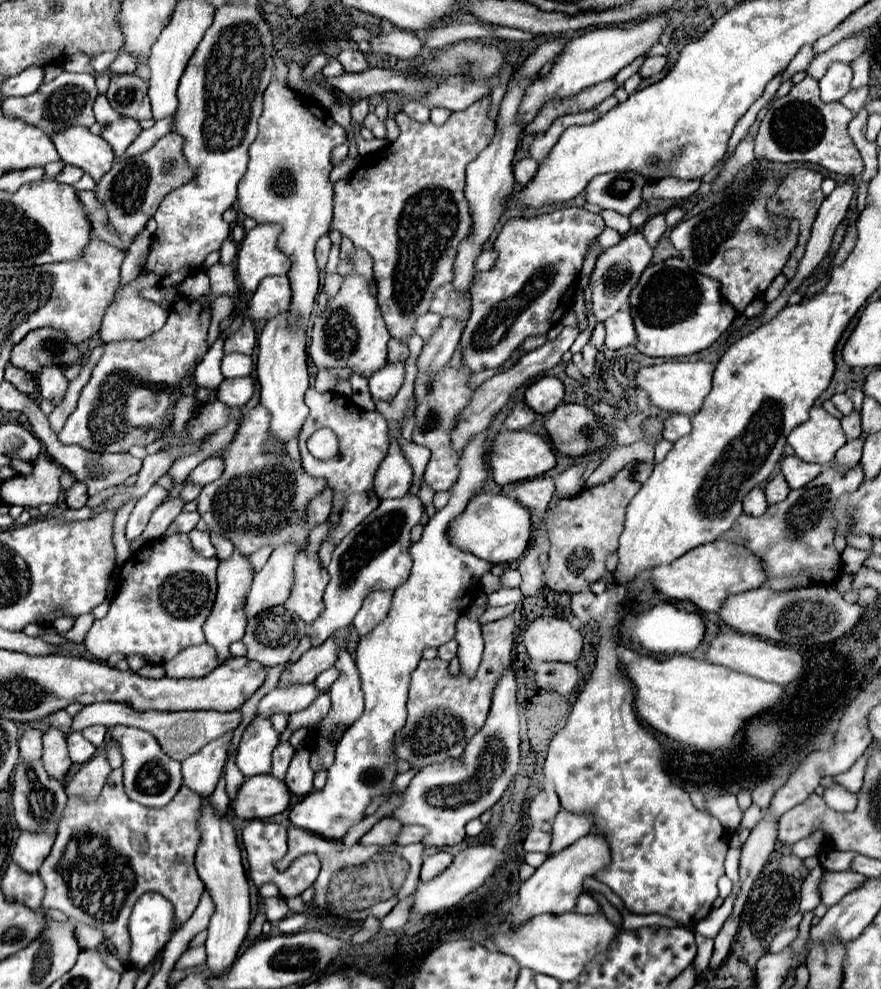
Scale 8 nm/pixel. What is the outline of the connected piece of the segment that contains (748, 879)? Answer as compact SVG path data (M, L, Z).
M761 820L757 828L751 832L749 840L743 844L741 866L739 866L739 890L737 890L731 918L741 914L753 882L757 880L761 868L767 864L773 852L775 838L777 838L777 820Z

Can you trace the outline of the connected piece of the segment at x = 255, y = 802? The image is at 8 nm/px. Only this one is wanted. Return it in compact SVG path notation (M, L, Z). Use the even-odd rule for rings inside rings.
M251 776L239 788L233 810L239 818L269 818L287 810L291 792L283 780L265 776Z

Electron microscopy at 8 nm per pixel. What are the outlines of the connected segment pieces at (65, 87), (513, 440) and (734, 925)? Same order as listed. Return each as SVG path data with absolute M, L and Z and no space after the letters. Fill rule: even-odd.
M61 72L55 80L41 84L37 92L23 96L23 98L7 98L1 102L1 108L5 116L9 118L19 118L27 124L33 124L41 128L45 134L53 134L57 130L69 128L69 126L93 126L95 116L93 116L93 102L97 98L97 88L95 88L95 76L93 74L71 74L71 72Z
M527 430L499 432L499 436L495 438L493 448L491 448L491 474L499 486L541 476L541 474L549 472L551 468L555 468L555 464L557 464L557 456L551 450L551 444L547 440L543 440L541 436L531 434Z
M731 920L727 924L723 924L723 928L719 930L717 938L715 938L715 952L711 956L711 968L717 970L719 964L725 960L725 956L729 954L729 948L731 948L731 942L735 938L735 932L739 928L739 920Z

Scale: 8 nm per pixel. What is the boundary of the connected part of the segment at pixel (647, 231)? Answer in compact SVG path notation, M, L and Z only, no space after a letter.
M665 214L651 216L651 218L645 222L645 226L641 228L641 232L643 232L643 236L645 236L645 240L649 242L649 246L651 246L651 248L655 248L655 246L657 246L657 242L659 242L659 240L661 240L661 236L665 234L665 230L667 230Z

